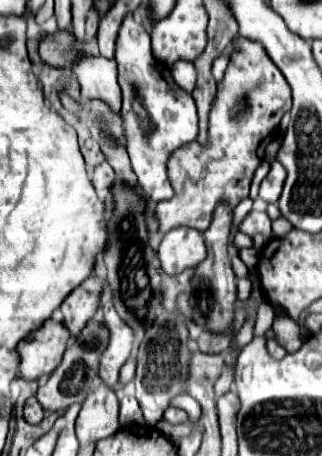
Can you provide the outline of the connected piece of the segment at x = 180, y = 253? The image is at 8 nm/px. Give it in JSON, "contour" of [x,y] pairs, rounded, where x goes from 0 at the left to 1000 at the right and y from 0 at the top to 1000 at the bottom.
{"contour":[[[587,498],[531,502],[500,529],[488,564],[500,572],[500,594],[531,607],[612,586],[637,568],[630,511]]]}

